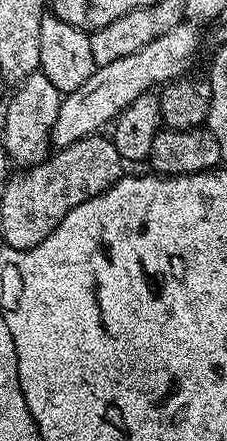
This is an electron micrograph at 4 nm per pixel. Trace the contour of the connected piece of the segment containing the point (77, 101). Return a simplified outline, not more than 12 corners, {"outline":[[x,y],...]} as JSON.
{"outline":[[184,20],[96,66],[62,95],[62,148],[106,131],[137,96],[184,73],[200,27]]}

